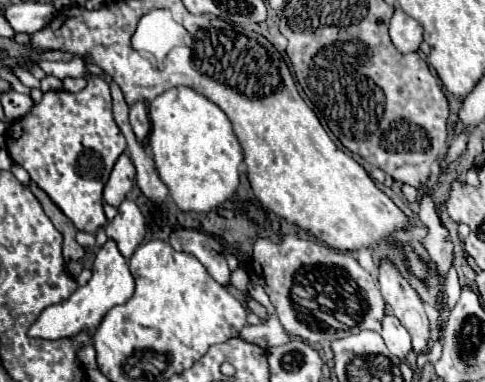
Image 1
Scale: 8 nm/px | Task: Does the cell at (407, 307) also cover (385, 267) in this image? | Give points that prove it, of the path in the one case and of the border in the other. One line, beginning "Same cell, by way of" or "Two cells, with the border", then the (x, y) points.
Same cell, by way of (393, 287)

